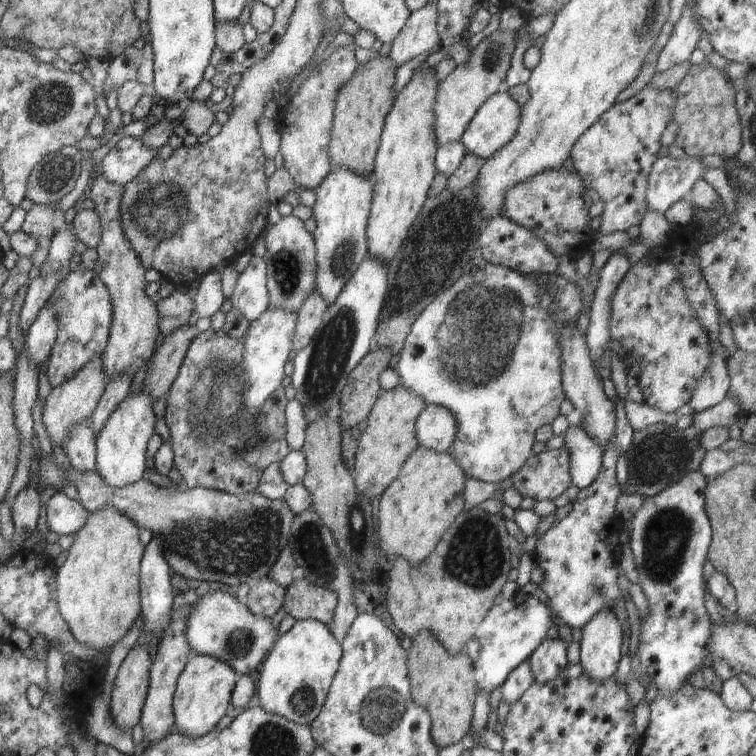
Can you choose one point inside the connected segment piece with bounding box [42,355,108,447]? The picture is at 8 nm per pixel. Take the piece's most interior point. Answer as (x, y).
(72, 401)

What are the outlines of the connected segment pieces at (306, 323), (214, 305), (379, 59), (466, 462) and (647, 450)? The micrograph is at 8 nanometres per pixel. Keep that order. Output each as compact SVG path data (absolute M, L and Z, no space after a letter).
M314 288L297 312L298 320L296 320L296 330L292 338L293 353L308 346L322 322L322 317L326 314L326 309L326 300Z
M212 270L201 278L199 288L192 295L195 312L202 318L210 318L224 304L225 297L222 294L221 287L221 270Z
M374 52L368 62L358 65L348 82L339 90L330 139L331 170L338 166L346 166L348 170L354 170L354 174L365 176L369 176L374 170L385 118L397 95L394 90L396 70L390 56L380 56Z
M487 263L485 266L479 267L476 272L464 274L454 284L448 284L448 287L432 299L432 302L426 306L422 314L412 324L410 334L404 342L400 356L398 356L397 372L400 381L404 384L404 388L418 394L426 402L426 405L444 406L454 414L458 434L456 434L456 442L451 446L451 450L456 452L454 457L467 477L494 484L510 478L524 466L526 460L533 454L532 446L536 430L540 426L552 424L560 416L560 405L567 396L562 388L562 359L560 358L558 330L562 326L572 326L574 322L577 322L581 314L580 310L582 310L580 293L580 288L576 284L572 284L570 280L555 273L551 273L548 278L540 278L539 275L523 275L502 265Z
M657 424L634 431L626 450L629 482L643 497L654 496L665 487L680 482L690 471L699 470L705 451L700 446L701 430L690 426L684 430L676 425Z

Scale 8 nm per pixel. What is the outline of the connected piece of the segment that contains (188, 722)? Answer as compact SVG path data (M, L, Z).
M196 652L192 654L192 659L187 661L184 670L178 677L173 698L175 725L180 734L186 734L190 738L200 738L215 730L218 722L226 714L238 675L226 662L218 658L196 654Z

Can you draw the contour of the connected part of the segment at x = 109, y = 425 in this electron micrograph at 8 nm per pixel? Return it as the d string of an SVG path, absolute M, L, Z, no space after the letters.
M144 386L138 393L133 394L129 391L126 398L120 402L120 406L106 420L106 426L97 435L95 470L104 478L108 486L122 488L122 486L138 482L144 476L147 446L155 433L156 425L155 414L152 411L153 402L152 396L144 390Z

